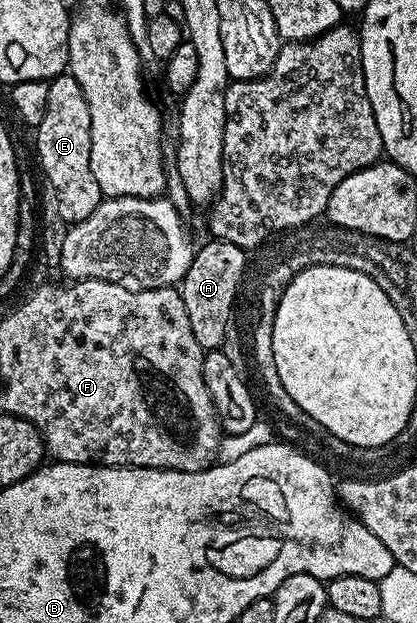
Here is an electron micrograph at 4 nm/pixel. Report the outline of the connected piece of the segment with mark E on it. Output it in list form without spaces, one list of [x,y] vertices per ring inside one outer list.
[[[60,74],[49,82],[47,113],[35,127],[35,134],[37,158],[53,189],[58,216],[65,224],[87,220],[103,201],[103,195],[99,184],[95,184],[95,176],[91,176],[91,112],[87,108],[87,96],[83,96],[83,88],[79,88],[79,80],[73,74]]]

